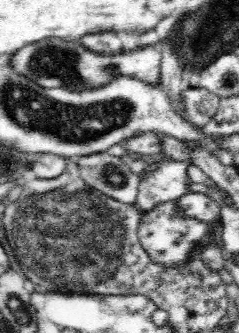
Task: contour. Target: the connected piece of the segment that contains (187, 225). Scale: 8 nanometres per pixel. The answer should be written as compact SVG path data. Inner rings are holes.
M176 200L161 203L145 212L137 229L138 240L152 262L168 268L184 266L199 248L208 246L211 241L210 231L212 223L180 216L176 212Z

